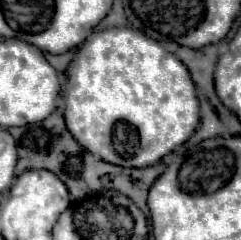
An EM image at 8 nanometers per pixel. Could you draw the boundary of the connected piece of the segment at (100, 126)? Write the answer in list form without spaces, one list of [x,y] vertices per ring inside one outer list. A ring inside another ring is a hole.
[[[111,27],[93,33],[93,35],[77,49],[75,59],[71,61],[71,65],[67,67],[65,73],[67,73],[67,85],[65,85],[66,127],[71,131],[71,135],[77,139],[77,143],[79,143],[81,147],[85,147],[87,151],[91,151],[93,155],[101,157],[101,159],[107,161],[107,163],[119,165],[121,167],[147,167],[147,165],[153,165],[153,163],[157,163],[163,155],[167,155],[167,153],[171,153],[173,149],[177,149],[179,145],[183,145],[183,143],[191,137],[191,133],[195,131],[195,127],[199,125],[199,101],[197,101],[197,97],[195,97],[195,85],[193,85],[193,81],[191,81],[191,75],[189,75],[187,67],[185,67],[173,53],[169,52],[164,47],[163,43],[151,39],[148,35],[145,35],[143,31],[127,27]],[[117,121],[133,123],[133,127],[137,129],[137,135],[139,135],[139,151],[135,153],[135,156],[122,157],[114,150],[113,125],[115,125]]]

